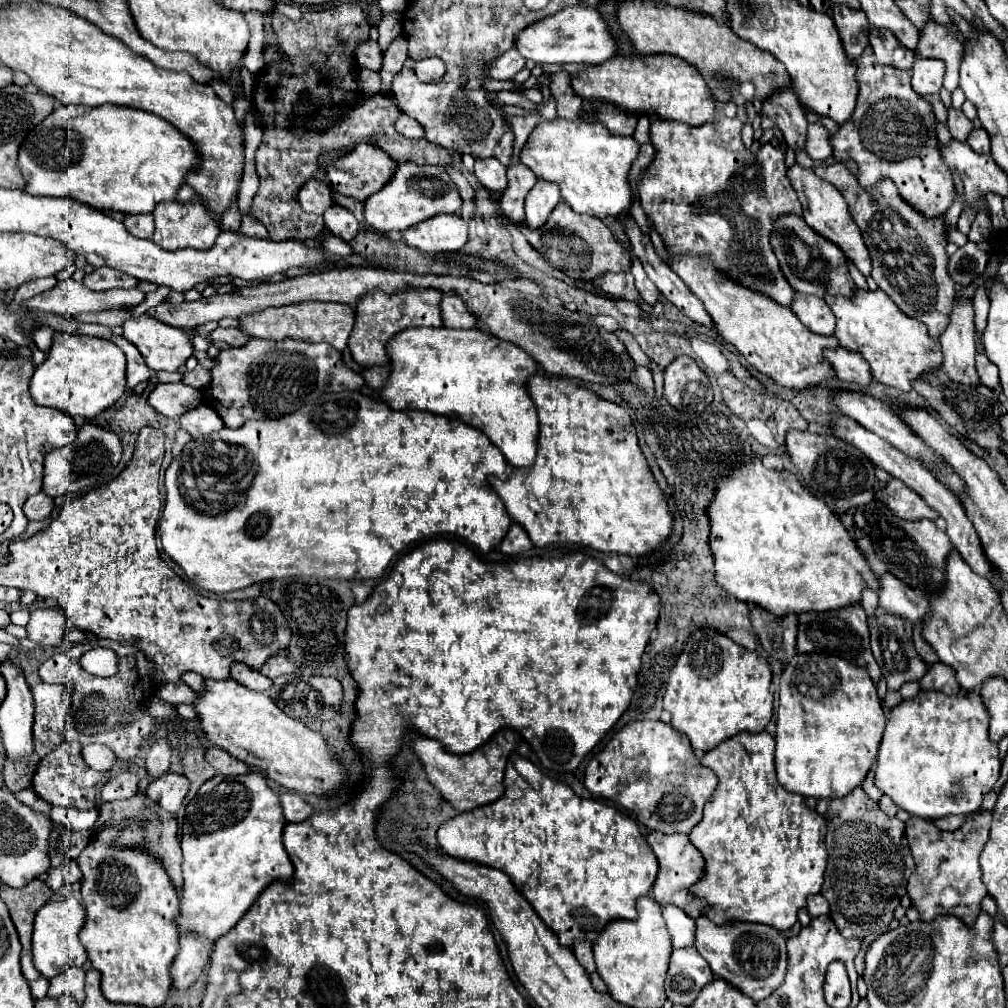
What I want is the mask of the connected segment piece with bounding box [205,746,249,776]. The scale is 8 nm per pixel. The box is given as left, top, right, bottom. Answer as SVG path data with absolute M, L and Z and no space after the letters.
M209 748L205 754L205 760L219 772L225 776L239 776L239 774L247 774L247 766L245 762L237 762L237 758L233 758L229 752L221 750L221 748Z

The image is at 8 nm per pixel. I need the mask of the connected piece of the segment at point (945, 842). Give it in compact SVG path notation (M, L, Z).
M983 808L975 810L973 814L967 814L965 826L953 832L943 832L923 818L911 818L907 822L905 836L909 840L911 854L917 862L917 868L907 884L907 894L911 896L925 922L931 922L935 914L953 914L965 924L975 922L977 914L981 912L981 900L987 894L985 884L981 880L979 854L989 838L989 826L991 812Z

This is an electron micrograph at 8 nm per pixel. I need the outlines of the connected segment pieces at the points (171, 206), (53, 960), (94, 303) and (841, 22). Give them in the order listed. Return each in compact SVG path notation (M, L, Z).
M193 198L189 202L161 202L161 206L153 210L153 216L155 216L153 242L165 250L181 250L181 248L209 250L221 232L217 220L213 220L213 216L209 214L209 210L205 210L199 198Z
M73 896L59 902L47 902L37 912L33 930L33 962L47 980L65 972L67 968L83 966L87 962L87 950L79 940L79 932L85 926L85 916L83 904L79 904Z
M65 280L65 282L57 282L51 290L45 290L29 300L23 302L25 308L29 308L31 312L53 312L53 314L81 314L81 312L101 312L101 310L115 310L115 308L123 308L123 306L137 306L141 304L145 298L145 294L137 288L129 289L111 289L105 292L95 292L89 290L82 282Z
M831 4L833 20L839 30L845 54L857 58L867 46L867 16L863 10L853 10L847 4Z

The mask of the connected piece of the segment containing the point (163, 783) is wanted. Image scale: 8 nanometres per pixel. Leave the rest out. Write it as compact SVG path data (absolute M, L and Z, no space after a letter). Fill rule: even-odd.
M167 772L165 776L151 782L147 788L147 796L171 814L179 810L187 792L189 792L189 780L183 774L175 772Z

